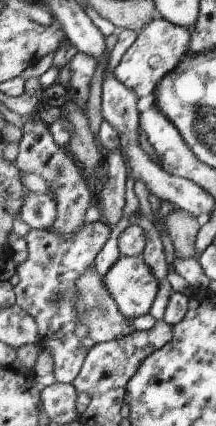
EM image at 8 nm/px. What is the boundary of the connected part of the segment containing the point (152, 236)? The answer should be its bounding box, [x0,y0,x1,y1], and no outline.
[130,213,169,282]

